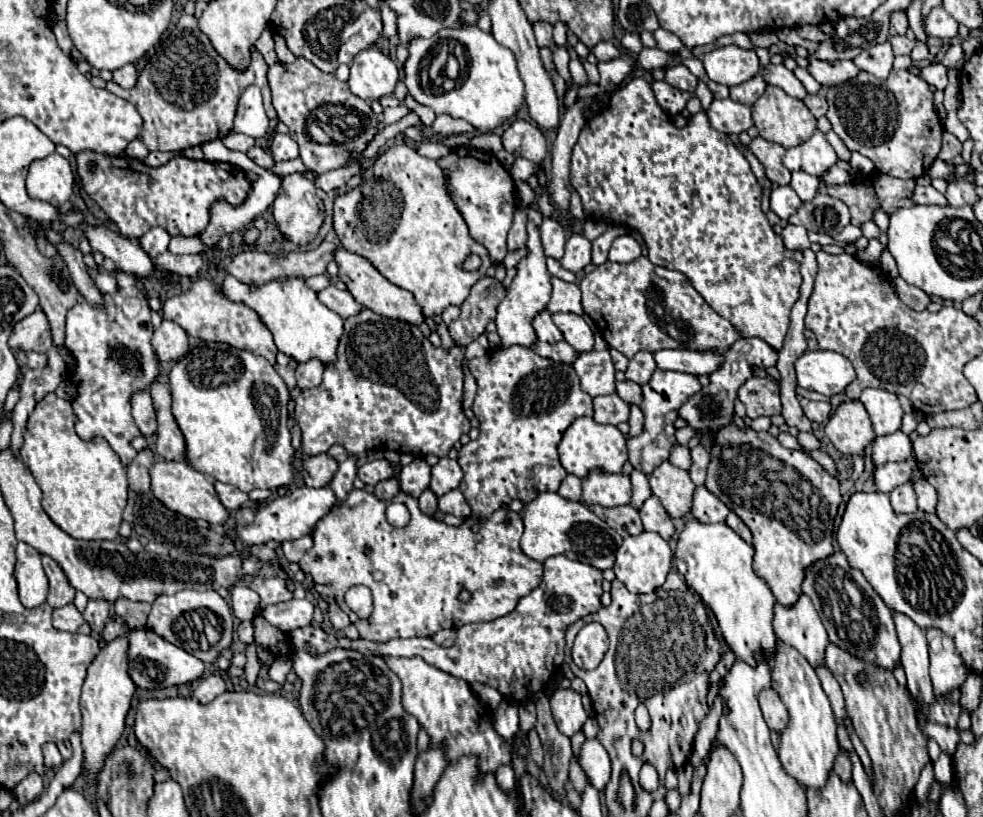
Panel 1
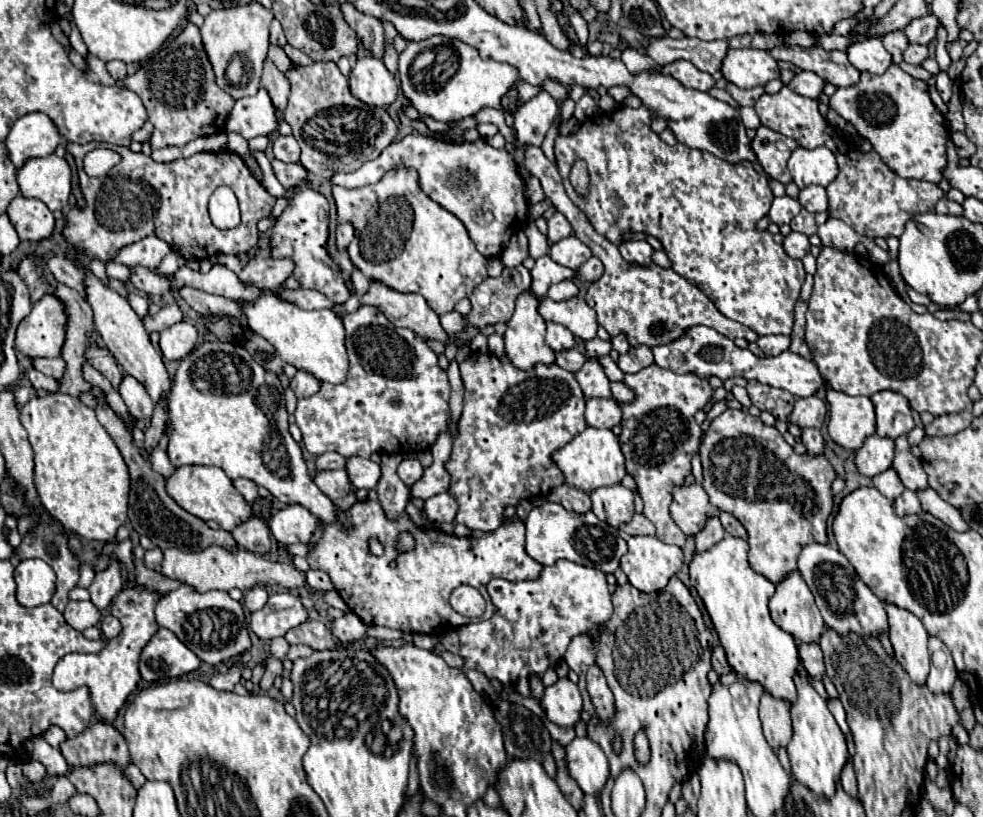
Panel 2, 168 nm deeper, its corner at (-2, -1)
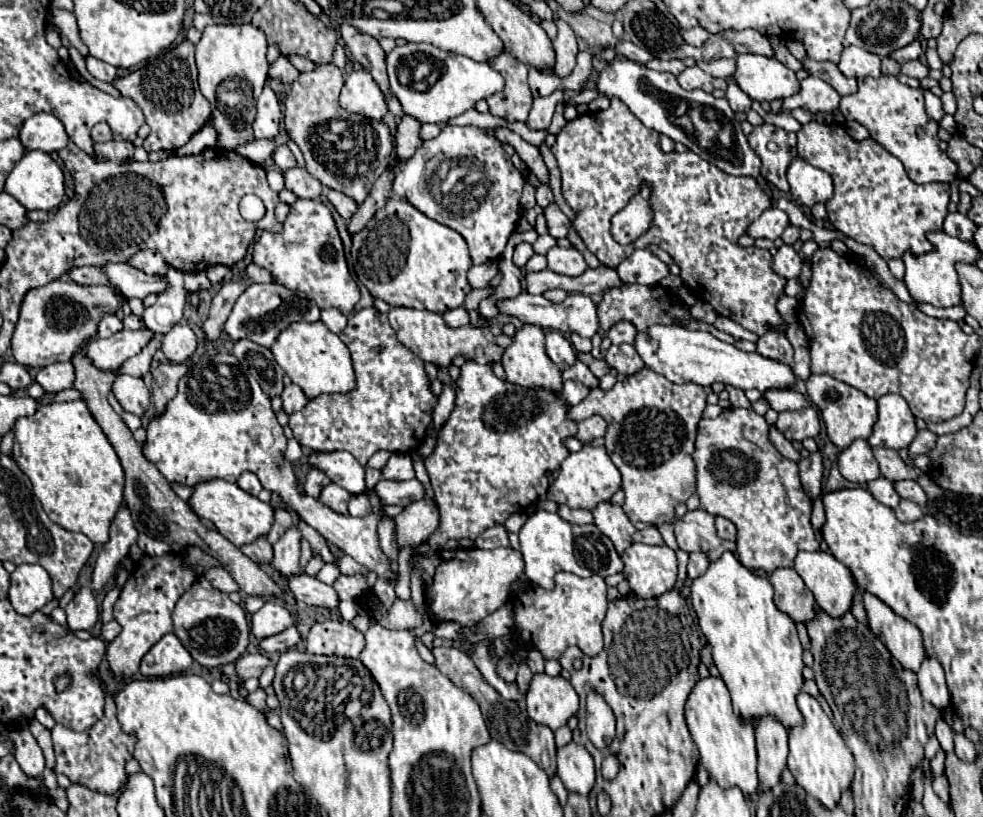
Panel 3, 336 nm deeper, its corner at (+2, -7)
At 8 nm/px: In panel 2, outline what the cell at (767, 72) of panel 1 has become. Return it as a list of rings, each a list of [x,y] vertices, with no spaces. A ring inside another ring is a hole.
[[[801,71],[801,73],[797,73],[797,75],[793,77],[793,81],[791,81],[787,87],[789,87],[791,91],[803,95],[803,97],[819,99],[819,95],[823,93],[823,87],[825,87],[825,85],[827,85],[827,83],[825,83],[819,75],[811,73],[811,71]]]

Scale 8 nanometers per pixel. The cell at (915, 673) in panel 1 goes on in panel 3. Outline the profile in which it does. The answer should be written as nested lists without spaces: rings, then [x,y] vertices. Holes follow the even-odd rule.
[[[871,593],[863,595],[863,605],[869,617],[871,631],[883,641],[883,645],[907,667],[909,671],[919,671],[921,661],[927,657],[923,647],[921,631],[907,619],[893,613],[881,599]]]

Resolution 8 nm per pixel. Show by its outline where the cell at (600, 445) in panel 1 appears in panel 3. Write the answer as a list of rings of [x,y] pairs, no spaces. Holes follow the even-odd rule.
[[[585,443],[577,453],[569,453],[561,463],[559,477],[547,491],[547,499],[555,503],[565,503],[573,509],[593,509],[601,501],[609,501],[611,495],[621,487],[621,473],[607,455],[605,447],[593,447]]]

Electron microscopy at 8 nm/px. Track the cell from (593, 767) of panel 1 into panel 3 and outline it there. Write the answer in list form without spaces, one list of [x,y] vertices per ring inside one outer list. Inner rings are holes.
[[[575,741],[567,743],[565,747],[557,749],[557,775],[561,777],[563,785],[567,791],[579,793],[579,795],[589,795],[591,787],[595,785],[595,765],[585,747],[579,747]]]

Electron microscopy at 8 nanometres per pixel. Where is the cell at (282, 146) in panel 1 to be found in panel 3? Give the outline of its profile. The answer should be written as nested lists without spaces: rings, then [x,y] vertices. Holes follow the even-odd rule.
[[[279,145],[279,147],[275,147],[275,151],[273,151],[273,161],[275,161],[275,165],[277,165],[281,171],[291,169],[291,167],[297,165],[295,155],[289,151],[287,145]]]

